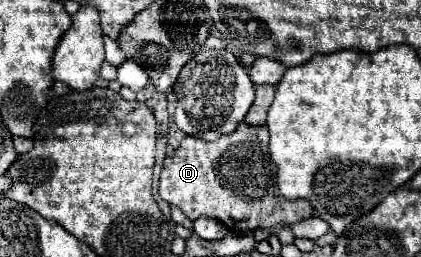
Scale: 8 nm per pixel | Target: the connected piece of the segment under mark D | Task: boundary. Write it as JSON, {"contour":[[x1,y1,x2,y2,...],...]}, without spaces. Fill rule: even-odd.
{"contour":[[241,122,233,134,215,142,187,136,179,148,165,158,159,180,159,196,181,208,189,220,201,216,221,220,233,234,253,232,257,228,273,228,277,224,295,224,311,218,313,208,307,200,285,200,267,186,269,174,269,132,265,126,249,126]]}

